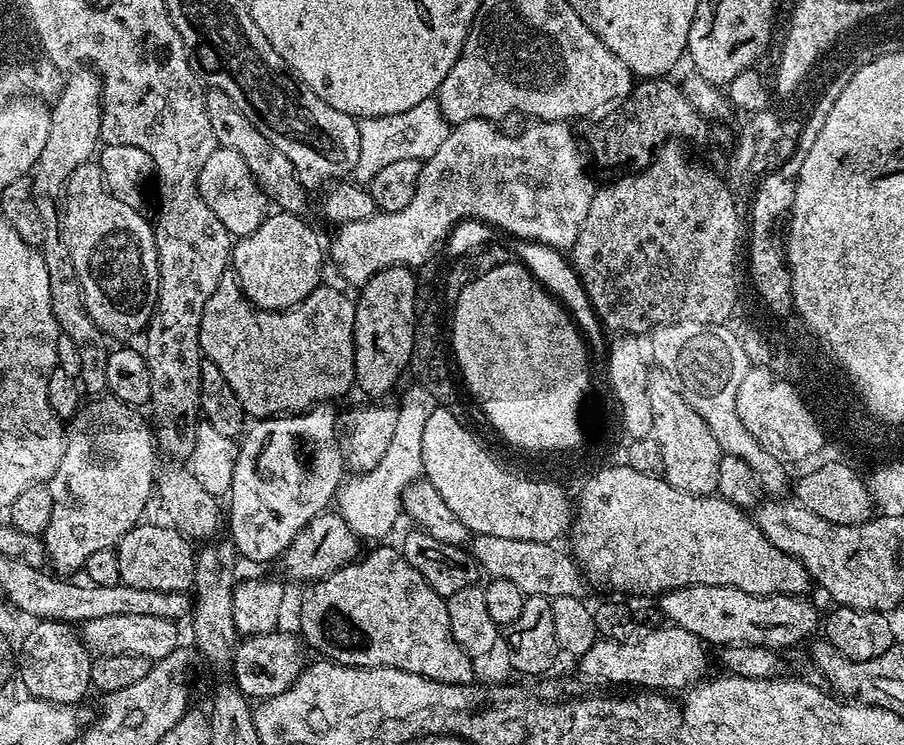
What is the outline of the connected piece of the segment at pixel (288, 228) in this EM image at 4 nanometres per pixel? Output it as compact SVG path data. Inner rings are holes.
M273 211L254 230L254 234L246 234L239 237L232 246L232 258L230 261L231 271L240 283L240 289L249 304L255 308L264 308L268 312L282 312L295 308L297 304L309 296L313 290L321 287L320 271L326 264L326 248L320 245L320 236L307 224L304 216L295 216L292 212Z

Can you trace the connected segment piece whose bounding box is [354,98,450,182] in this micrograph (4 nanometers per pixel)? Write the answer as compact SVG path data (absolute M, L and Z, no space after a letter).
M436 98L418 102L418 106L410 106L410 110L402 110L402 114L361 120L359 126L360 149L354 176L360 182L372 181L378 170L391 166L394 162L402 162L403 159L421 162L429 160L434 150L446 142L450 131L448 119L442 114L440 101Z

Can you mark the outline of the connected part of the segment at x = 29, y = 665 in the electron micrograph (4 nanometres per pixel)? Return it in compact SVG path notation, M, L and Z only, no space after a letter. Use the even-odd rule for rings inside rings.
M37 619L32 625L20 648L18 644L18 655L14 660L15 667L16 664L20 667L20 684L28 691L25 693L31 699L45 700L51 704L79 705L79 700L92 688L90 670L93 653L88 651L71 623Z

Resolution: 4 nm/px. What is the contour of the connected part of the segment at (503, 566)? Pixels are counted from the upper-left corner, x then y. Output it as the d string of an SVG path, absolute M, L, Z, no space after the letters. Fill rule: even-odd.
M473 535L468 544L472 557L481 569L493 579L506 578L524 593L525 597L583 597L586 577L575 557L556 548L553 543L534 542L530 539L499 538L493 535Z

